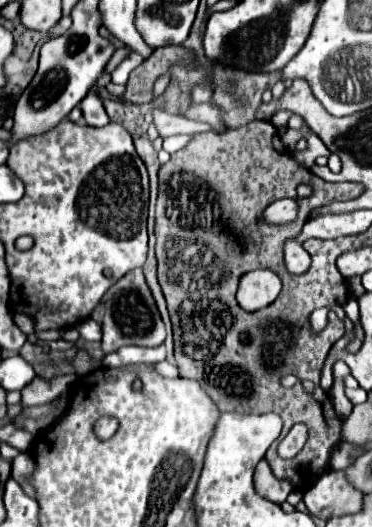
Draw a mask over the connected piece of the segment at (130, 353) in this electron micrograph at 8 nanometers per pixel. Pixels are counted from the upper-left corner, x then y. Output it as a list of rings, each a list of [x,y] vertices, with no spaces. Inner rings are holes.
[[[164,344],[158,348],[140,348],[140,346],[124,346],[112,354],[108,354],[102,364],[106,368],[122,368],[128,364],[156,364],[166,358]]]

